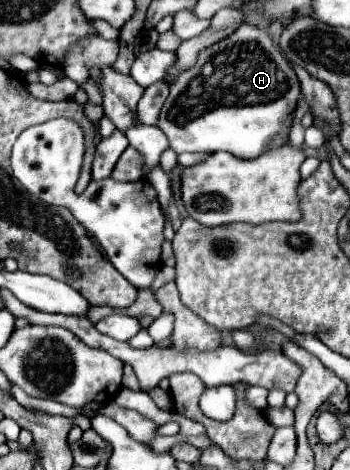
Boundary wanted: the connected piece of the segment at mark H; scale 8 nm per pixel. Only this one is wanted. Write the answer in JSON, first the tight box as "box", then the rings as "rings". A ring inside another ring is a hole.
{"box":[156,23,300,159],"rings":[[[244,23],[228,39],[202,49],[196,63],[174,77],[156,127],[164,131],[176,153],[228,151],[240,159],[256,159],[274,137],[290,133],[292,113],[300,97],[300,81],[270,35],[256,25]],[[218,101],[246,103],[218,107]]]}

